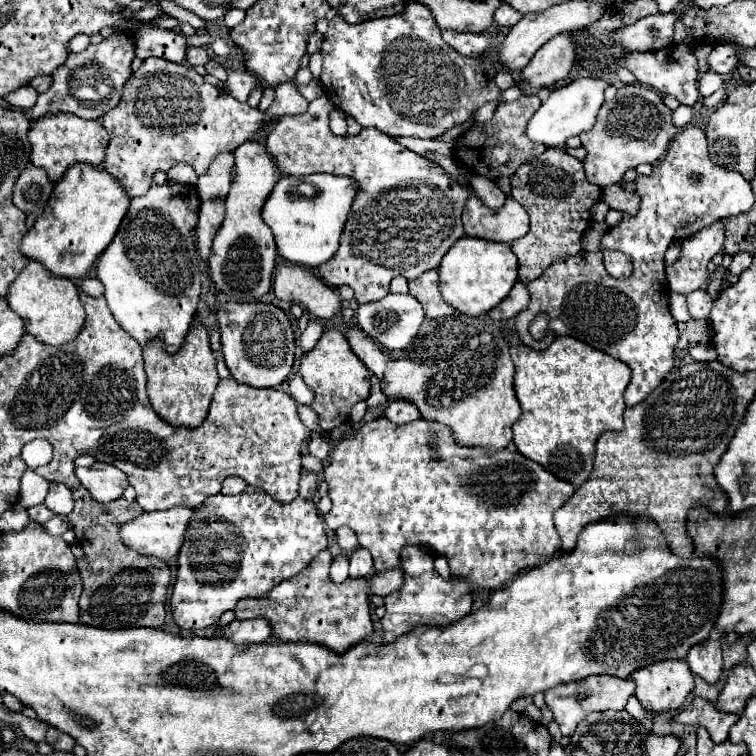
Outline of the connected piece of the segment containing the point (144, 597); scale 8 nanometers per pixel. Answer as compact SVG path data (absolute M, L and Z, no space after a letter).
M77 484L71 488L75 508L67 516L69 524L75 530L77 542L85 550L85 560L79 564L79 572L83 578L83 594L79 598L81 608L81 624L97 626L97 628L161 628L165 624L165 598L171 582L171 568L139 568L139 552L127 548L123 540L119 540L119 528L123 522L133 520L143 510L139 504L129 502L125 498L117 498L109 504L101 504L89 496L89 492Z

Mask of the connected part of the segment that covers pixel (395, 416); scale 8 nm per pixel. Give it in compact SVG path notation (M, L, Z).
M393 400L387 410L385 416L393 422L393 424L407 424L419 418L419 408L415 408L415 404L411 404L409 400Z

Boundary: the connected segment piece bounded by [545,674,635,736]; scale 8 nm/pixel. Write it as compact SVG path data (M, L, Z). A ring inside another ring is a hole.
M587 676L585 680L579 682L571 682L571 684L563 684L563 686L555 686L549 688L545 692L545 704L553 710L555 722L561 726L563 736L571 736L577 728L577 724L595 710L623 710L627 704L627 698L635 692L635 682L633 680L623 680L623 678L615 678L615 676Z

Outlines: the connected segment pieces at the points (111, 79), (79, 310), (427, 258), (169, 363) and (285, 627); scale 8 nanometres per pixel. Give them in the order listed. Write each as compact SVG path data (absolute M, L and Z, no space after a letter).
M115 28L111 38L87 46L87 50L79 54L69 54L65 64L53 72L53 82L49 90L39 94L35 106L31 108L33 118L41 118L43 114L71 112L79 118L99 120L105 112L117 106L121 98L121 88L125 80L131 76L131 60L135 58L133 44L135 32Z
M31 260L27 268L9 286L7 302L25 320L25 330L37 340L53 346L61 346L73 340L85 322L85 310L79 300L79 290L69 278L53 276L41 262Z
M321 96L309 104L305 114L277 118L271 134L267 136L267 148L273 154L277 166L283 170L283 174L347 174L359 182L361 190L353 202L351 216L341 234L341 248L329 262L319 266L319 272L329 286L351 286L357 292L357 302L373 302L389 294L389 282L395 276L415 280L423 272L441 264L447 250L459 238L465 236L461 224L461 210L469 192L465 190L465 186L457 184L437 162L401 146L393 136L385 132L379 132L375 128L363 128L357 136L335 136L331 132L327 116L333 108L335 106L331 100L327 96Z
M193 318L183 346L173 354L165 350L163 338L149 340L143 348L143 360L147 372L147 394L155 412L175 426L197 428L209 412L209 404L219 382L205 324L199 322L199 318Z
M323 550L315 560L291 580L283 580L263 598L243 598L235 608L237 620L265 618L273 630L273 636L281 642L315 642L341 654L355 642L363 642L373 634L373 622L369 612L369 582L367 578L347 578L343 584L335 584L329 578L331 552Z

